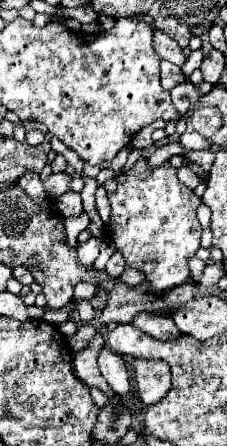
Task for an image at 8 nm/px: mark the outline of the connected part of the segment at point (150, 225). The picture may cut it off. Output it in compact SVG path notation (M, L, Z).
M142 158L128 174L120 174L116 182L116 192L108 194L112 218L106 232L126 258L126 266L142 270L146 280L158 292L186 282L190 276L188 258L200 248L200 222L196 218L196 208L202 200L190 188L180 184L176 168L168 162L150 170Z

